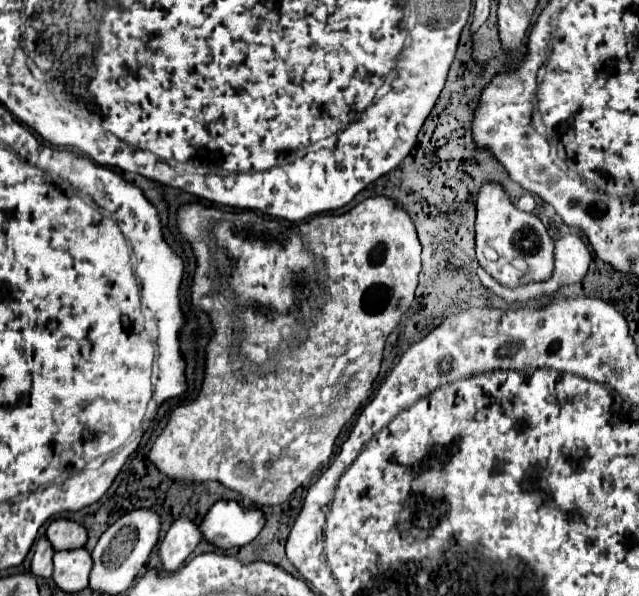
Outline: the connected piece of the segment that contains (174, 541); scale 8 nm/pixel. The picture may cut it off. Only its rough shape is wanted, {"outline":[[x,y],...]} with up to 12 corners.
{"outline":[[178,518],[158,546],[166,572],[178,570],[200,540],[200,528]]}

